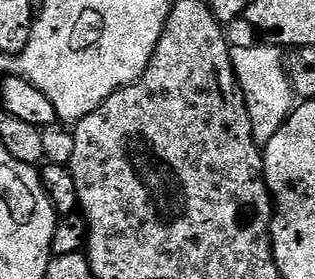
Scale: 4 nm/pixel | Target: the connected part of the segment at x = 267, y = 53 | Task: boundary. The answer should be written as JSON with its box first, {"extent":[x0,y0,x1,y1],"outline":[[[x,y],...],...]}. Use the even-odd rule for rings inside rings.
{"extent":[232,45,296,145],"outline":[[[261,45],[262,47],[237,47],[233,48],[232,64],[236,70],[236,77],[239,79],[240,87],[248,100],[248,114],[251,115],[252,127],[255,131],[257,144],[267,145],[270,139],[277,135],[277,132],[288,120],[289,114],[296,105],[296,92],[291,82],[286,61],[282,59],[283,53],[277,46]]]}

